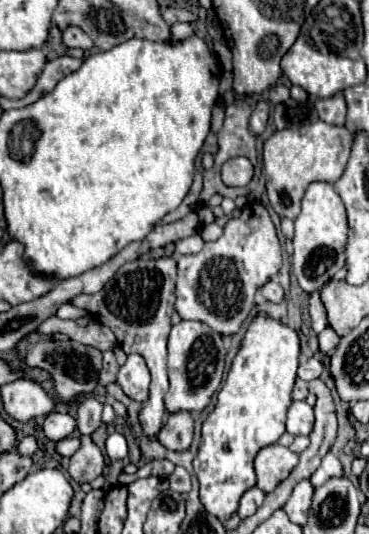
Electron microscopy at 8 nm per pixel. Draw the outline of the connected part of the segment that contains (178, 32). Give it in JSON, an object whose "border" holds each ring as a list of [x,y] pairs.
{"border":[[[177,23],[171,27],[171,33],[173,33],[173,41],[183,41],[183,39],[191,37],[195,31],[189,23]]]}

